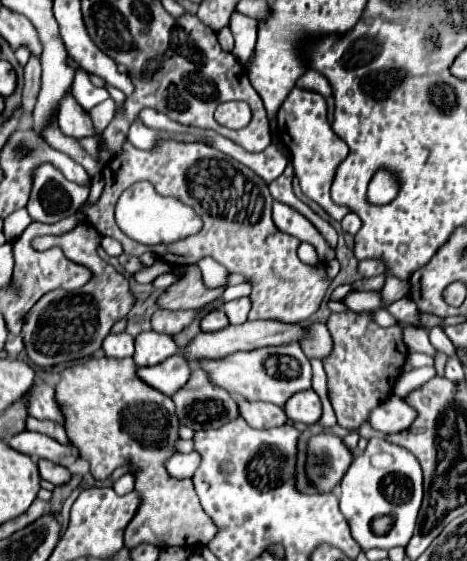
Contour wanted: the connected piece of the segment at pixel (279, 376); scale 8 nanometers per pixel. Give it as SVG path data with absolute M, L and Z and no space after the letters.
M298 344L268 346L250 352L234 352L214 360L198 358L194 360L194 364L208 374L212 384L224 388L236 400L250 400L250 402L260 400L260 402L272 402L276 406L284 406L290 396L312 386L310 384L312 370L308 366L308 358L304 356Z

